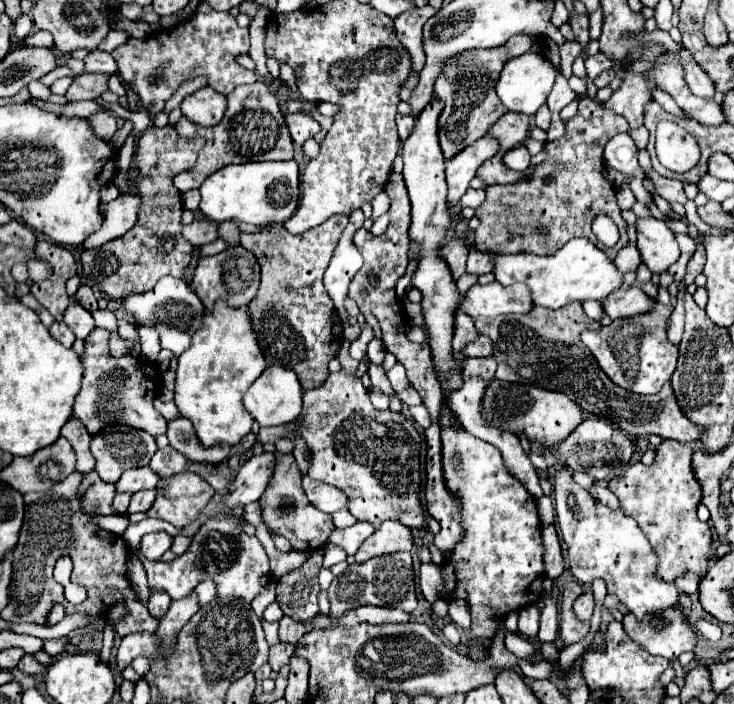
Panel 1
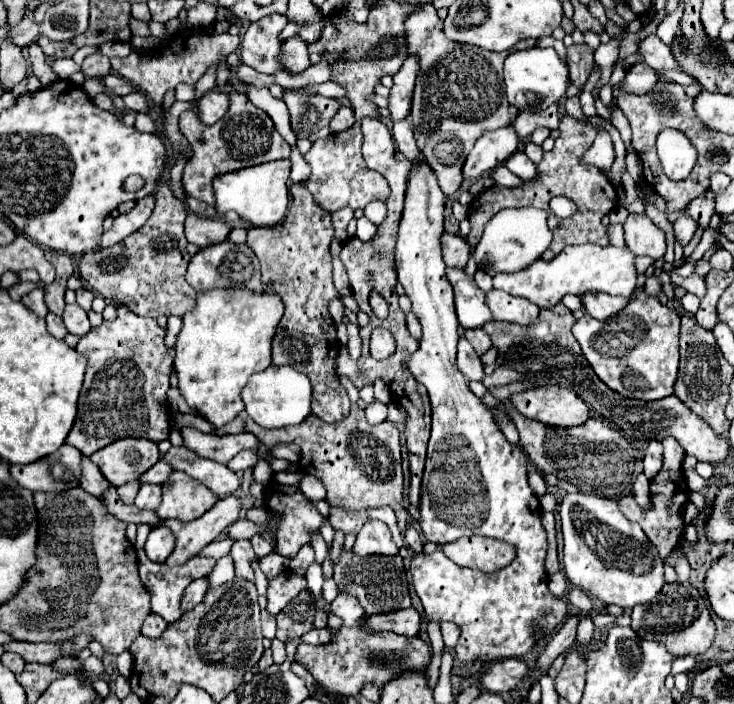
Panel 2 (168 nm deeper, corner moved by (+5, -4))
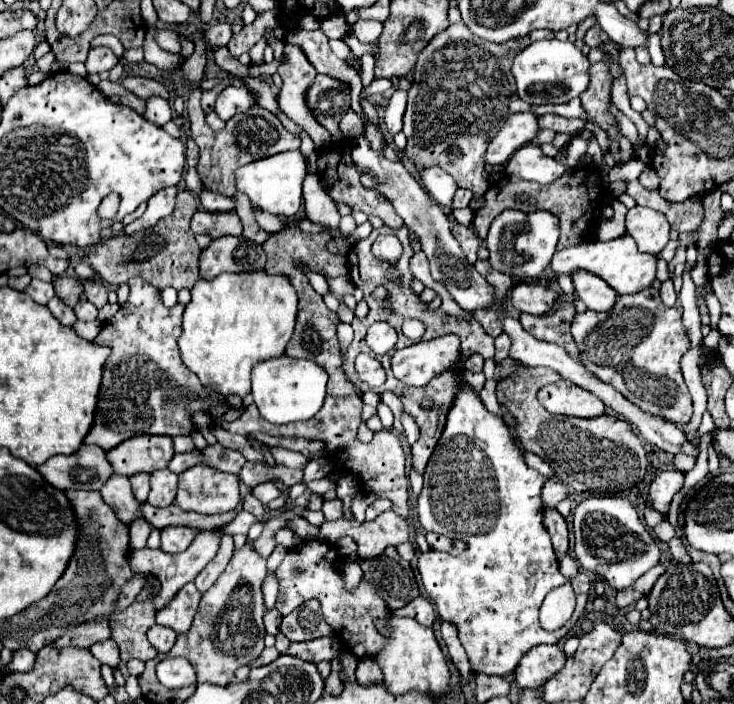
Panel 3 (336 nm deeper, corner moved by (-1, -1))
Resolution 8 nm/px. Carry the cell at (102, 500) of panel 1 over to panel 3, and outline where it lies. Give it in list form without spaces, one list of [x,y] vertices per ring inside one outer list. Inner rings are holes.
[[[145,503],[141,509],[143,509],[147,523],[153,525],[155,529],[163,529],[169,525],[187,525],[187,527],[193,527],[199,531],[201,529],[221,529],[237,517],[237,511],[229,511],[229,513],[221,513],[221,515],[201,515],[201,513],[193,513],[193,511],[183,511],[175,503],[169,507],[163,507],[163,509]]]

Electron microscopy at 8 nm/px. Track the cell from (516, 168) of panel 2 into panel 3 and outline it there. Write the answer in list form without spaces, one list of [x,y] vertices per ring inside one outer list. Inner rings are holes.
[[[529,143],[525,147],[521,147],[517,153],[513,153],[513,157],[509,157],[505,171],[509,175],[519,175],[527,181],[535,181],[539,185],[549,185],[553,181],[557,181],[559,177],[563,177],[565,173],[569,173],[569,169],[565,165],[561,165],[559,161],[545,157],[543,151],[539,149],[539,145]]]

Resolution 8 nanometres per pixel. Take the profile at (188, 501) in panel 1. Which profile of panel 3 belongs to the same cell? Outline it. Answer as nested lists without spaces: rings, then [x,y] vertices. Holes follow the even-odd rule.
[[[197,465],[179,475],[179,491],[175,503],[203,515],[233,511],[241,501],[239,477]]]

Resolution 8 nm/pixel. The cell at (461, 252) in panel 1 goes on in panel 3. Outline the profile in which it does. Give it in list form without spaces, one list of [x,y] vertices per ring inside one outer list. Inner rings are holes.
[[[455,225],[453,235],[459,241],[461,249],[465,251],[467,259],[471,263],[475,263],[477,261],[477,249],[479,249],[479,237],[475,235],[475,231],[471,227],[467,227],[467,225]]]

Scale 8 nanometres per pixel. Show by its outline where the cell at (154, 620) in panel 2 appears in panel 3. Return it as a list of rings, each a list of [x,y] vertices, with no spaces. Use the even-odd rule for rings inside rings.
[[[153,625],[153,627],[149,629],[147,637],[149,637],[149,643],[151,643],[159,653],[167,653],[167,651],[173,647],[173,643],[175,643],[177,633],[173,633],[171,629],[165,629],[165,627],[161,627],[161,625]]]

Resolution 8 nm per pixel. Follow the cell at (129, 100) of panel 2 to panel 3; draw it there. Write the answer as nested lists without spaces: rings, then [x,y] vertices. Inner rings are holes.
[[[149,97],[147,99],[147,111],[145,111],[145,119],[153,121],[155,125],[165,125],[167,121],[173,119],[173,111],[169,107],[169,103],[165,99],[157,99],[157,97]]]

